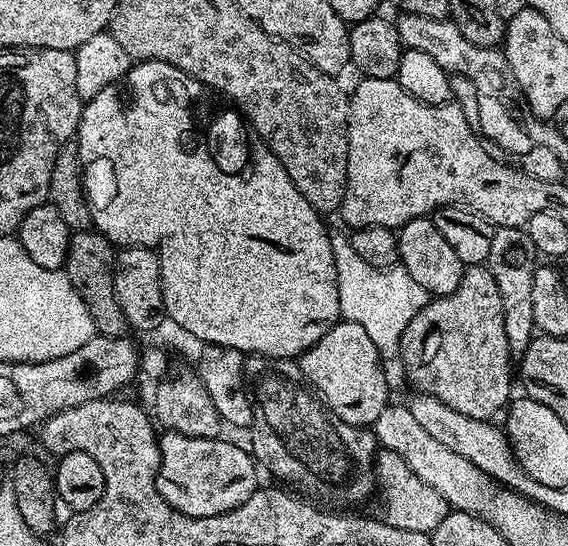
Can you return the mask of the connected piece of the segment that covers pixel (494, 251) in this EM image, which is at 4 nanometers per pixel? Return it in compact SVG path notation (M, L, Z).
M497 228L494 243L490 243L490 255L486 264L494 275L494 283L498 283L498 295L502 295L502 311L506 319L506 343L513 355L524 353L537 332L532 309L532 282L537 266L532 257L536 256L536 248L534 242L530 240L527 228Z

